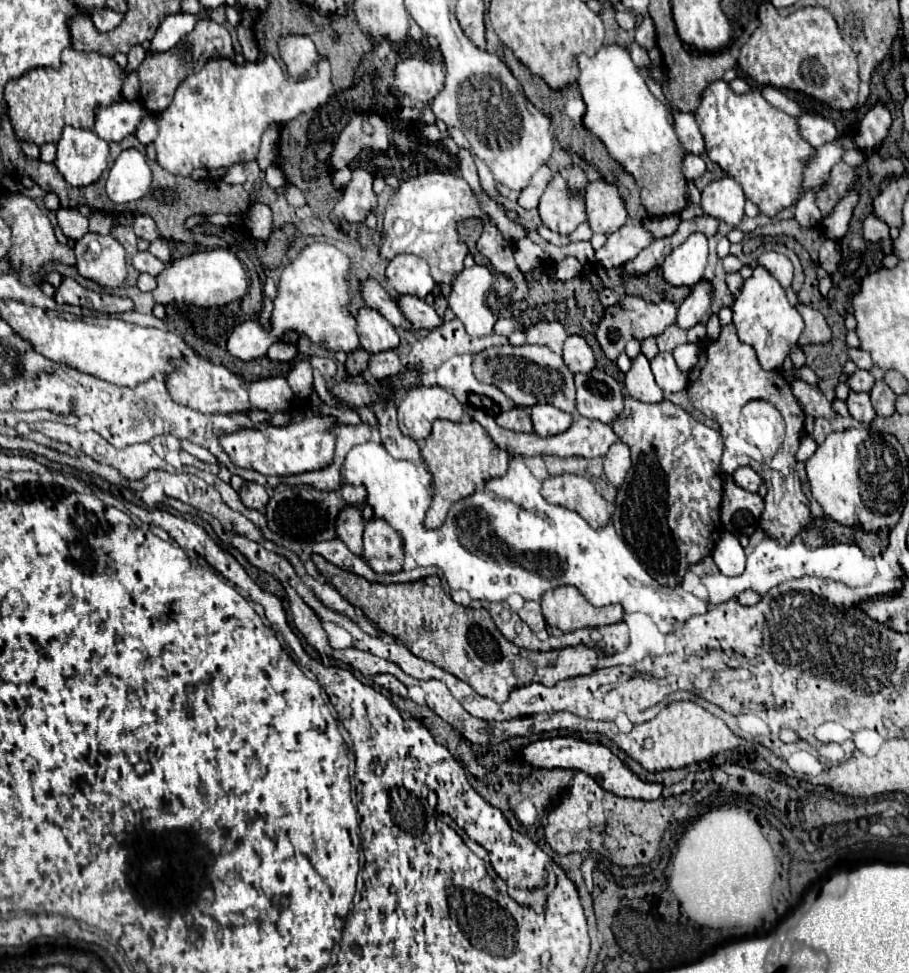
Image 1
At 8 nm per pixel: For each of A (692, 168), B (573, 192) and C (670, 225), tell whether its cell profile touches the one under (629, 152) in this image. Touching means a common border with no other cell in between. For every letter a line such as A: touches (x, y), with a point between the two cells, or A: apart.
A: touches (681, 168)
B: apart
C: touches (660, 214)

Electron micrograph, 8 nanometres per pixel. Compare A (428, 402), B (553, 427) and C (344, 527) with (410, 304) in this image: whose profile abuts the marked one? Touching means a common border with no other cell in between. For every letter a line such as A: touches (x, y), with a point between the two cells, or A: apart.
A: apart
B: apart
C: apart

